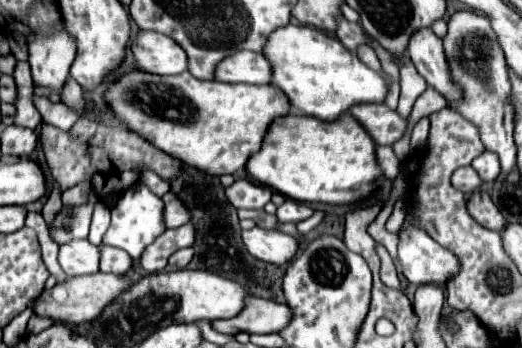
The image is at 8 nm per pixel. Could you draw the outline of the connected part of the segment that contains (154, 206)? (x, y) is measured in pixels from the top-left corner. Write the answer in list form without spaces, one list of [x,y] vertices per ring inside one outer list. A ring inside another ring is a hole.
[[[137,182],[133,188],[127,188],[117,206],[111,210],[111,226],[103,236],[103,244],[125,250],[133,260],[139,260],[141,252],[165,230],[163,226],[163,200],[153,194],[143,182]]]

